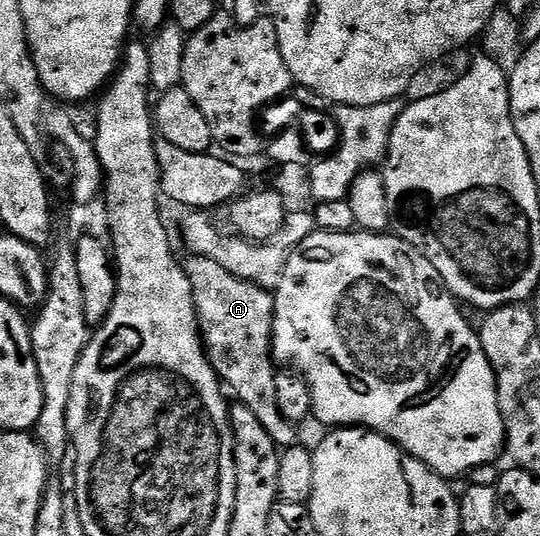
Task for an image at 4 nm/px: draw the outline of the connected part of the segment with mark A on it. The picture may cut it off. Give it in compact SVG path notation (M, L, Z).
M189 256L186 259L184 259L183 265L185 274L191 280L197 326L201 329L201 341L205 348L205 355L213 365L213 370L227 387L228 393L234 399L237 397L236 401L240 405L246 406L259 420L259 424L263 424L263 428L267 428L267 436L271 436L271 440L275 440L278 448L298 445L298 427L292 422L283 420L283 414L279 412L279 404L275 401L275 376L278 371L275 369L273 360L274 295L262 286L256 286L253 282L248 282L227 272L227 268L223 268L223 264L215 264L215 260L200 256Z

